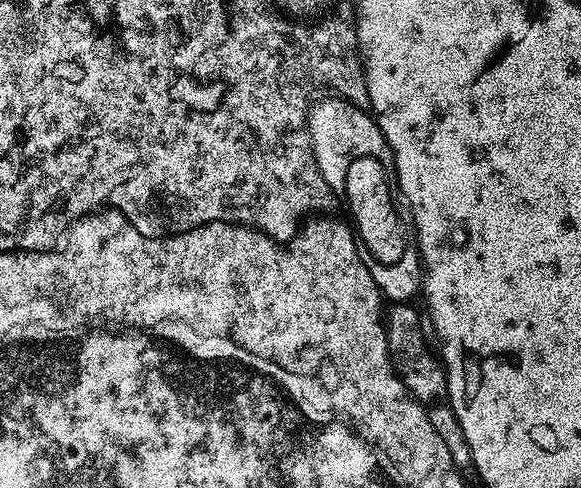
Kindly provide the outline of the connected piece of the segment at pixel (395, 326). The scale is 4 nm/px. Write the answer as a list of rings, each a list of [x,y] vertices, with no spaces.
[[[395,302],[390,305],[391,309],[385,312],[385,327],[387,330],[387,349],[391,355],[391,363],[395,365],[395,372],[400,380],[411,393],[414,399],[418,400],[427,408],[429,422],[433,422],[433,430],[443,441],[445,447],[449,449],[449,454],[453,454],[453,462],[456,468],[467,470],[472,467],[471,447],[469,442],[465,442],[465,434],[461,430],[461,422],[457,422],[455,412],[447,400],[447,374],[441,363],[440,357],[431,353],[431,348],[427,345],[427,336],[423,333],[423,324],[419,321],[419,312],[415,308],[410,308],[410,303]]]

